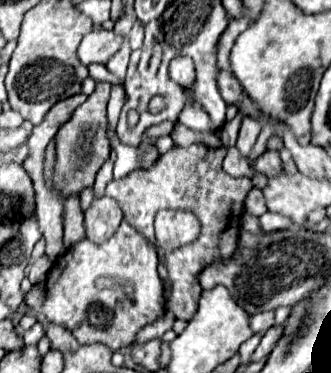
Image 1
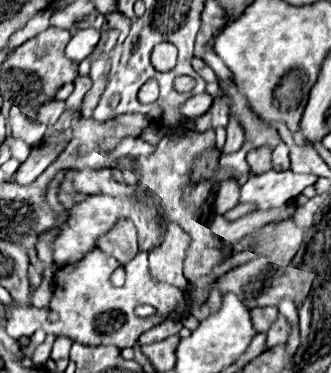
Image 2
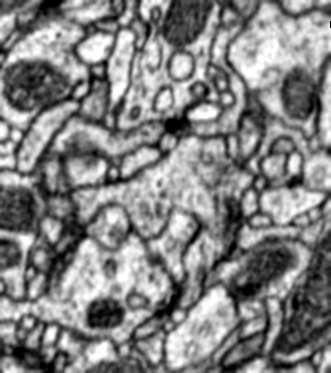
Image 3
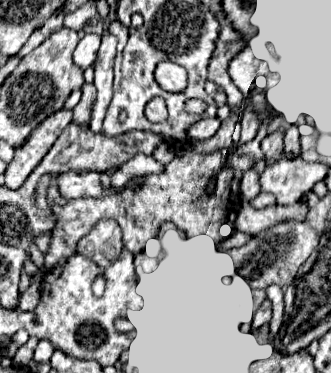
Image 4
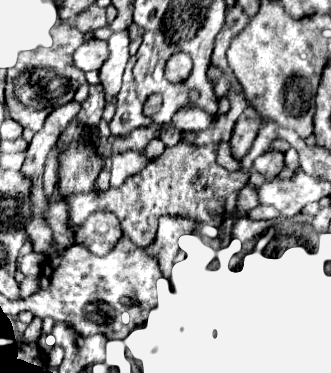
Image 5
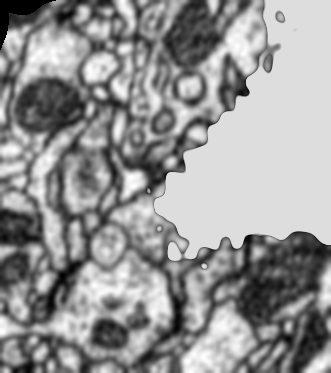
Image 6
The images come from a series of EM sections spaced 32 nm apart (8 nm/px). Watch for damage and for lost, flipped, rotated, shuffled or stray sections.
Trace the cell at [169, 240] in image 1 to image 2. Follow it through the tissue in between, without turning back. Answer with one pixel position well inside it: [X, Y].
[166, 264]

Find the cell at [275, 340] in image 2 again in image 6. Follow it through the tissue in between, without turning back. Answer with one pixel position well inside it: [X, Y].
[254, 361]

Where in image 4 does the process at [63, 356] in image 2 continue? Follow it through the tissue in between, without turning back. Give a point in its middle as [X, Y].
[42, 356]

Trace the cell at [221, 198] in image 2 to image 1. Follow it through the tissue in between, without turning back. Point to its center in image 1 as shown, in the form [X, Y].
[255, 206]

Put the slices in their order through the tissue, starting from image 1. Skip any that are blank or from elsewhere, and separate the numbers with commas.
1, 6, 5, 3, 4, 2

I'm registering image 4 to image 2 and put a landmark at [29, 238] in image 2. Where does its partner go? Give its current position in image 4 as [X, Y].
[24, 242]

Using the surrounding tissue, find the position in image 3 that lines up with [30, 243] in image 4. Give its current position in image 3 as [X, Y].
[39, 229]

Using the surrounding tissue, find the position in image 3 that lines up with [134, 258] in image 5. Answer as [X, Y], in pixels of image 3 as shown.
[141, 251]

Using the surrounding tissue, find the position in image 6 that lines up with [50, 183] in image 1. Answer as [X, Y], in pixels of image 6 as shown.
[53, 207]

